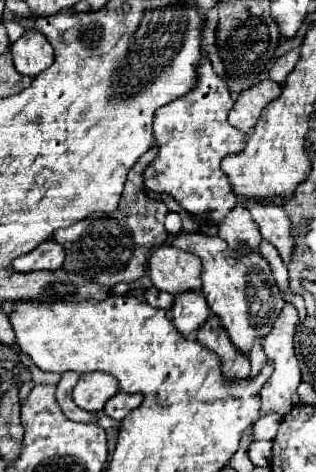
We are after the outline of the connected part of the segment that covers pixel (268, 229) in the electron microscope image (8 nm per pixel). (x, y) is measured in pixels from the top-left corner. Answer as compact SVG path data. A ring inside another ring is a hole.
M239 200L239 202L245 204L247 210L251 212L263 240L271 242L277 248L283 262L289 264L295 252L295 242L291 234L291 220L285 214L285 210L275 204L253 204L253 200Z

